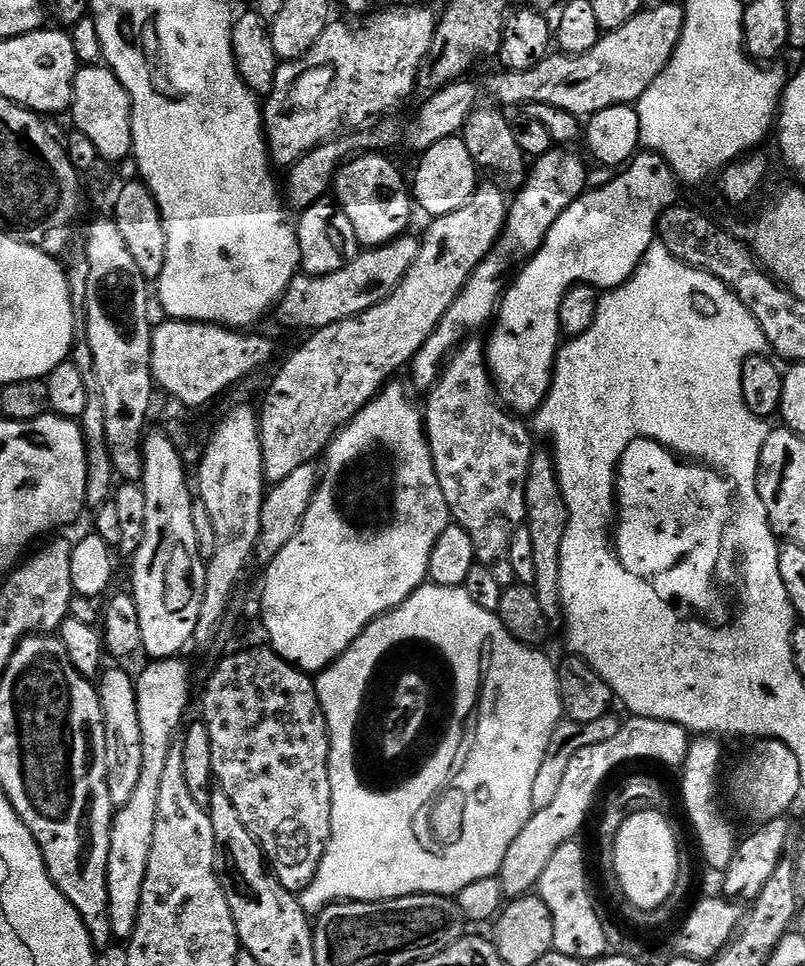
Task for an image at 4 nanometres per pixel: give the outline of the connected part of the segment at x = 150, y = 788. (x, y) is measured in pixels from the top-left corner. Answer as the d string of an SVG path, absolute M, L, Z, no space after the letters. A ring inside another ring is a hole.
M184 658L152 660L141 670L140 676L138 674L135 677L135 683L138 723L142 732L142 770L130 802L115 809L108 859L110 926L113 937L121 942L131 940L138 926L142 882L146 882L146 866L150 862L150 846L154 842L154 822L158 822L158 794L162 774L166 761L170 759L172 745L177 743L178 733L185 723L188 703L192 700L192 672Z

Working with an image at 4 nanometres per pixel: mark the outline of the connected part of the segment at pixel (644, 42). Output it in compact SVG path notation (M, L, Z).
M679 3L651 8L639 12L633 20L626 22L626 26L601 35L594 50L586 50L586 54L550 54L538 62L534 70L497 71L497 76L488 80L489 94L497 100L493 100L497 105L505 109L545 104L558 106L558 110L566 110L581 118L590 118L595 112L615 104L632 104L671 62L684 29L684 9Z

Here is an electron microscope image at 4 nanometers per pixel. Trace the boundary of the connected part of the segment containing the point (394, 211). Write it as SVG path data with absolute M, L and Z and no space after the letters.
M376 150L353 155L351 159L340 165L334 181L335 203L340 205L346 218L350 218L350 226L354 226L357 245L365 249L381 248L383 244L393 244L398 237L405 235L409 231L408 223L412 220L412 208L414 212L414 196L409 185L408 188L404 185L404 176L396 169L395 162L387 160L384 156L387 155Z

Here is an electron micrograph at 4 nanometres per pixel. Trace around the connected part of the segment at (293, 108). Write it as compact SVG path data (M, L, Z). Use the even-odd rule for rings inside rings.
M420 4L386 13L373 28L352 29L348 24L329 22L322 32L322 38L306 54L302 54L302 58L281 63L274 86L263 101L264 138L268 141L271 163L277 169L287 170L319 144L327 144L341 134L367 129L376 122L371 120L386 115L408 95L413 95L420 67L424 65L424 56L430 50L430 42L434 42L437 23L437 9L435 12Z

